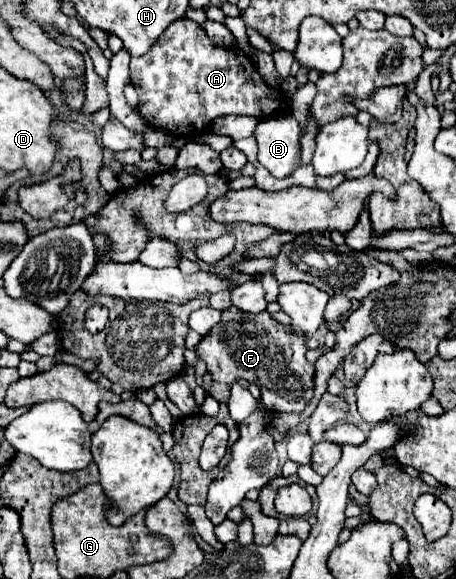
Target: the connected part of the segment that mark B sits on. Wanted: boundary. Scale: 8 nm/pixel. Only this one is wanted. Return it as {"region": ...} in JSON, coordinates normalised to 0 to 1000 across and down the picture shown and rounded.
{"region":[[[645,199],[575,206],[557,226],[566,278],[610,309],[636,306],[658,282],[658,216]]]}

